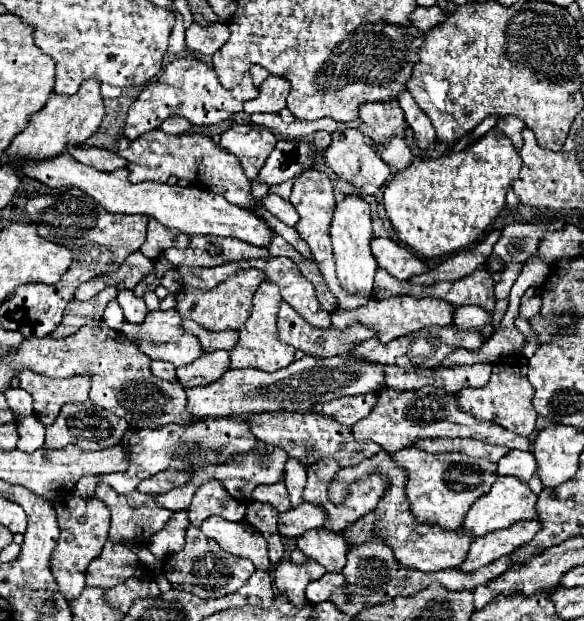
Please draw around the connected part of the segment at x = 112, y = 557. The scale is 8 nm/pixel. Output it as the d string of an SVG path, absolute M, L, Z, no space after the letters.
M106 541L102 553L86 569L86 585L108 589L124 581L126 577L136 575L138 557L126 545L110 545Z

